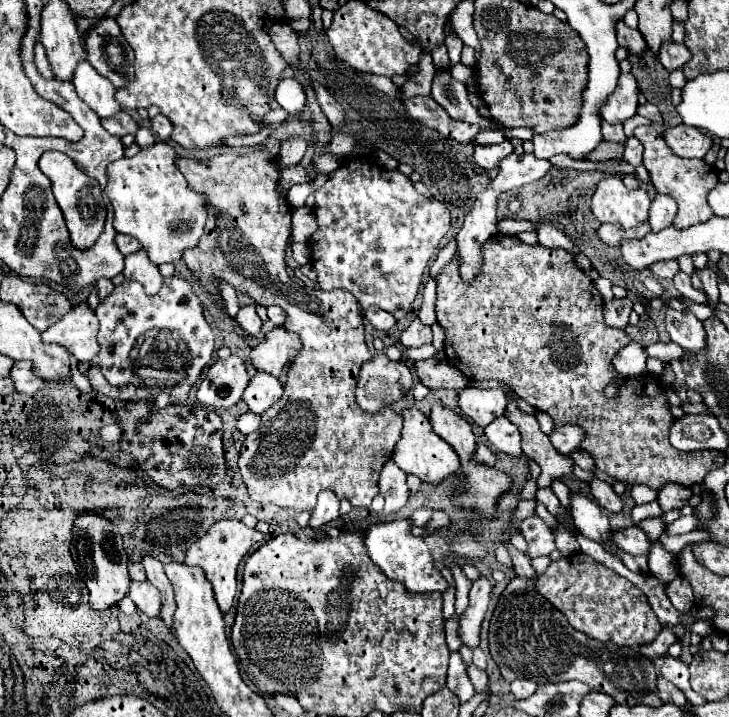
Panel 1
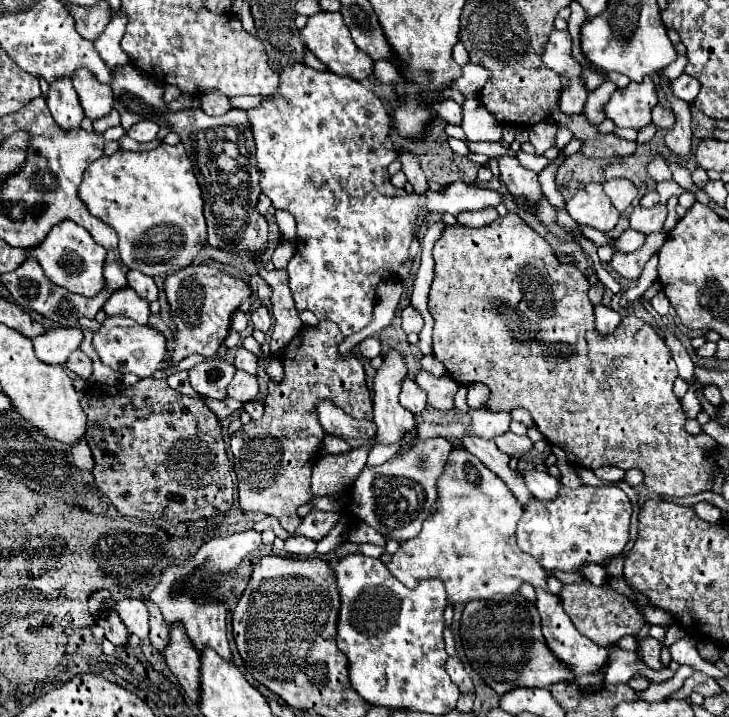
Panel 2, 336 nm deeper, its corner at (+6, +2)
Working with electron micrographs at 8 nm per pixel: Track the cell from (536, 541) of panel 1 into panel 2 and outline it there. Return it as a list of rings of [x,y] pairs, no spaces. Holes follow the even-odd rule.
[[[618,486],[566,488],[554,502],[532,500],[518,522],[516,538],[522,552],[532,554],[548,572],[576,572],[584,562],[600,564],[628,544],[632,502]]]

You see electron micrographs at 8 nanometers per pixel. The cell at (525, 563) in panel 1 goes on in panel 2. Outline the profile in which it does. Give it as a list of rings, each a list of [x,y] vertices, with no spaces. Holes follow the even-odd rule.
[[[536,590],[536,608],[542,616],[542,634],[546,636],[546,644],[550,646],[550,650],[556,654],[556,658],[560,658],[564,664],[568,664],[574,672],[574,676],[580,674],[590,674],[596,672],[606,660],[608,660],[608,650],[594,644],[590,638],[582,636],[574,624],[570,622],[568,614],[562,608],[562,602],[558,596],[550,594],[548,590]]]

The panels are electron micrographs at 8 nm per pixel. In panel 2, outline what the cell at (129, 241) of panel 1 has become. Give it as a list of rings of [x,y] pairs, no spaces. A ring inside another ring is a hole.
[[[130,270],[130,272],[126,274],[126,278],[128,278],[128,284],[130,284],[142,298],[146,298],[148,302],[154,302],[154,300],[158,298],[156,282],[154,282],[150,276],[146,276],[146,274],[138,272],[138,270]]]

